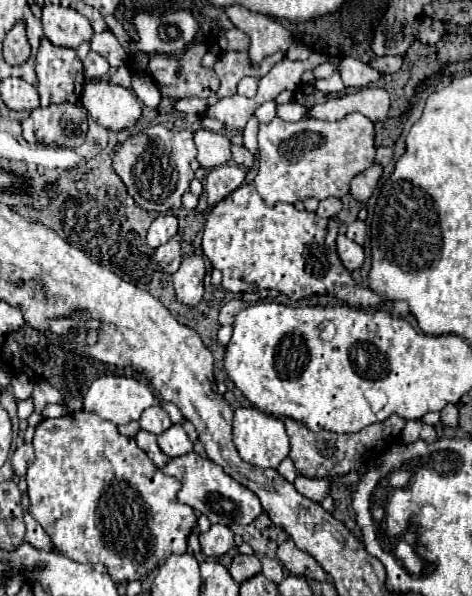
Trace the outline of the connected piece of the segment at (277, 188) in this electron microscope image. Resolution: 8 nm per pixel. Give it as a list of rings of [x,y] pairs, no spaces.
[[[349,113],[345,119],[341,121],[335,121],[335,123],[329,123],[329,121],[297,121],[295,123],[283,121],[279,117],[275,117],[269,125],[261,125],[258,131],[258,146],[259,146],[259,173],[255,177],[255,189],[259,191],[259,195],[263,197],[263,201],[273,207],[275,203],[279,201],[285,201],[285,203],[297,203],[297,201],[303,201],[307,197],[315,197],[315,199],[327,199],[327,197],[345,197],[349,193],[349,181],[359,175],[361,171],[369,169],[373,165],[373,159],[375,159],[375,127],[373,127],[373,121],[367,119],[363,113]]]

